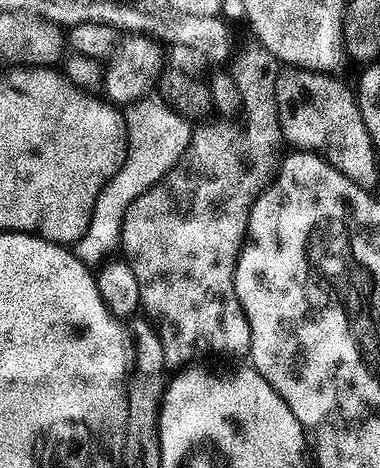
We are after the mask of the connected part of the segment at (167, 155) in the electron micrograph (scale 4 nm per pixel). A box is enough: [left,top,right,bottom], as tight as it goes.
[73,94,192,266]

